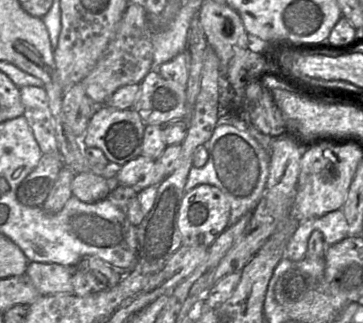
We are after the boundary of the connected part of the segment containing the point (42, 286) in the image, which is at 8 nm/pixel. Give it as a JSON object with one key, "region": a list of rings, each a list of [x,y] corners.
{"region":[[[29,262],[25,275],[41,295],[73,294],[71,270],[63,265]]]}

